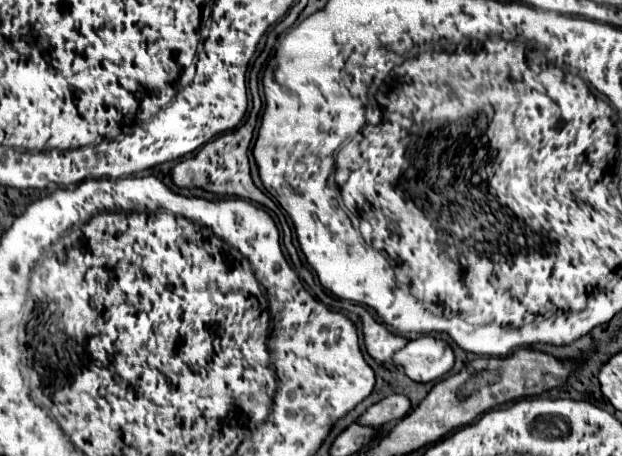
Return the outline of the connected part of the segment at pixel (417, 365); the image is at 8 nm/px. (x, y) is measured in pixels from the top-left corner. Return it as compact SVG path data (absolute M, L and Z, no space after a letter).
M424 334L398 350L394 354L394 364L402 366L404 374L416 382L432 382L452 370L454 350L444 340Z

